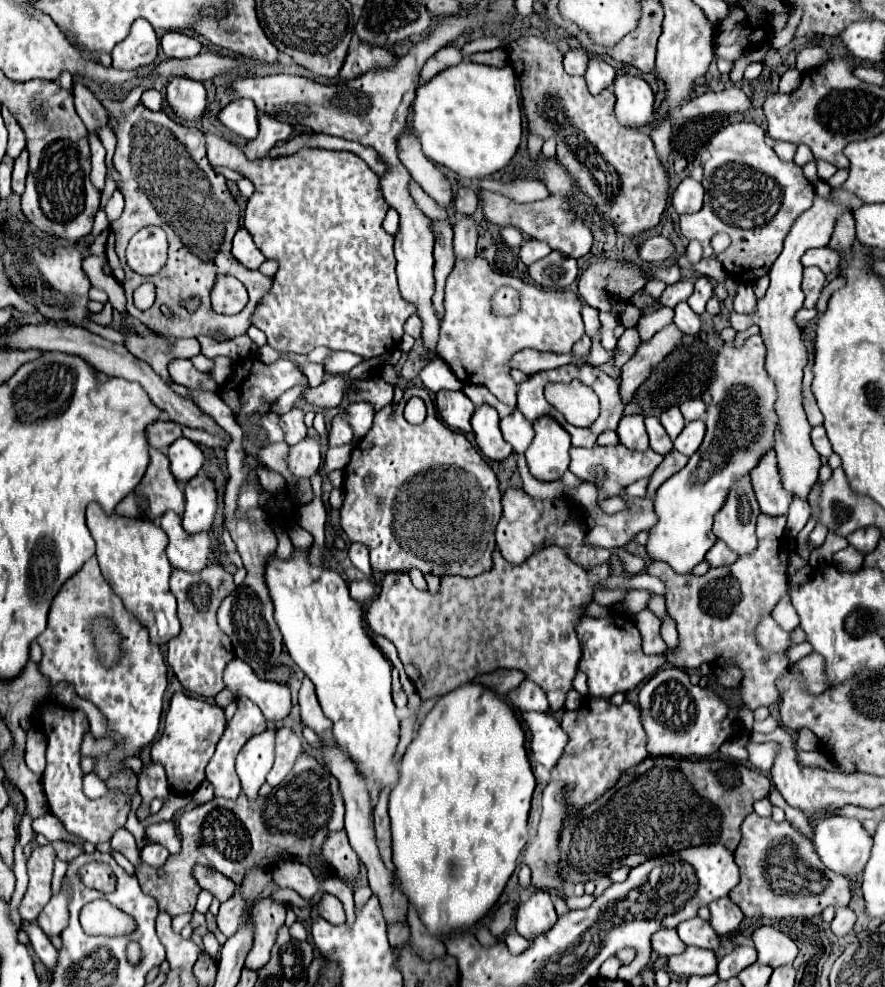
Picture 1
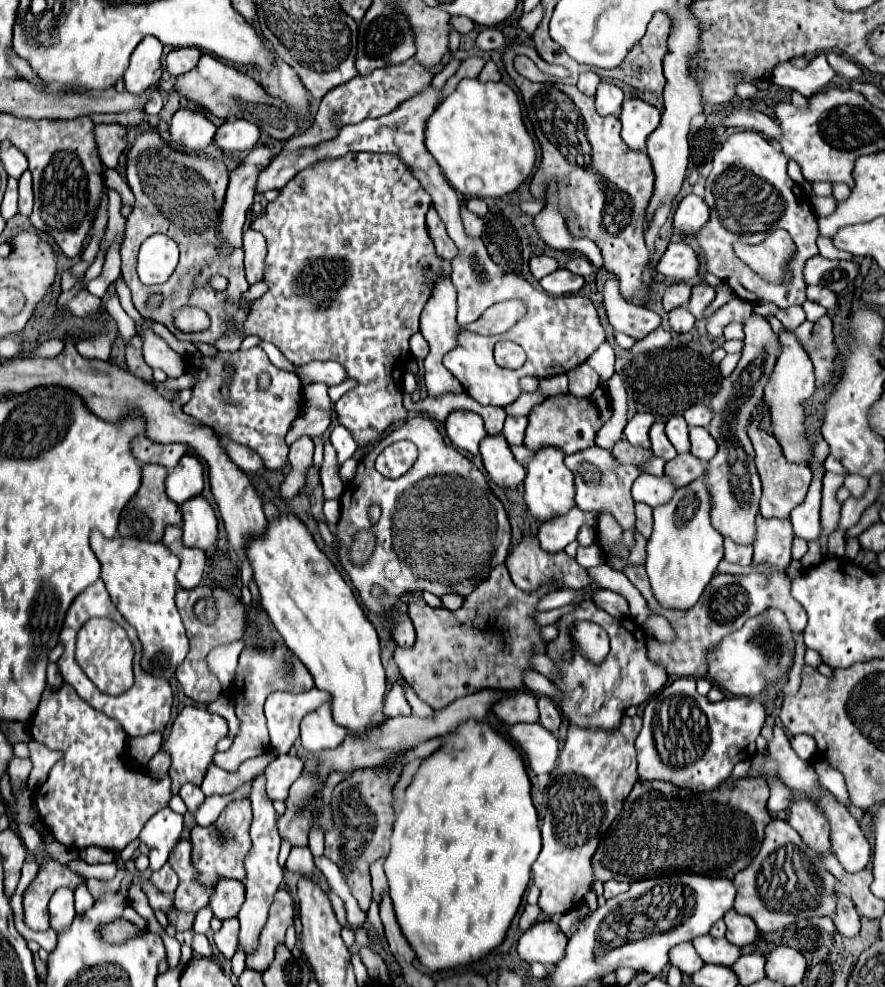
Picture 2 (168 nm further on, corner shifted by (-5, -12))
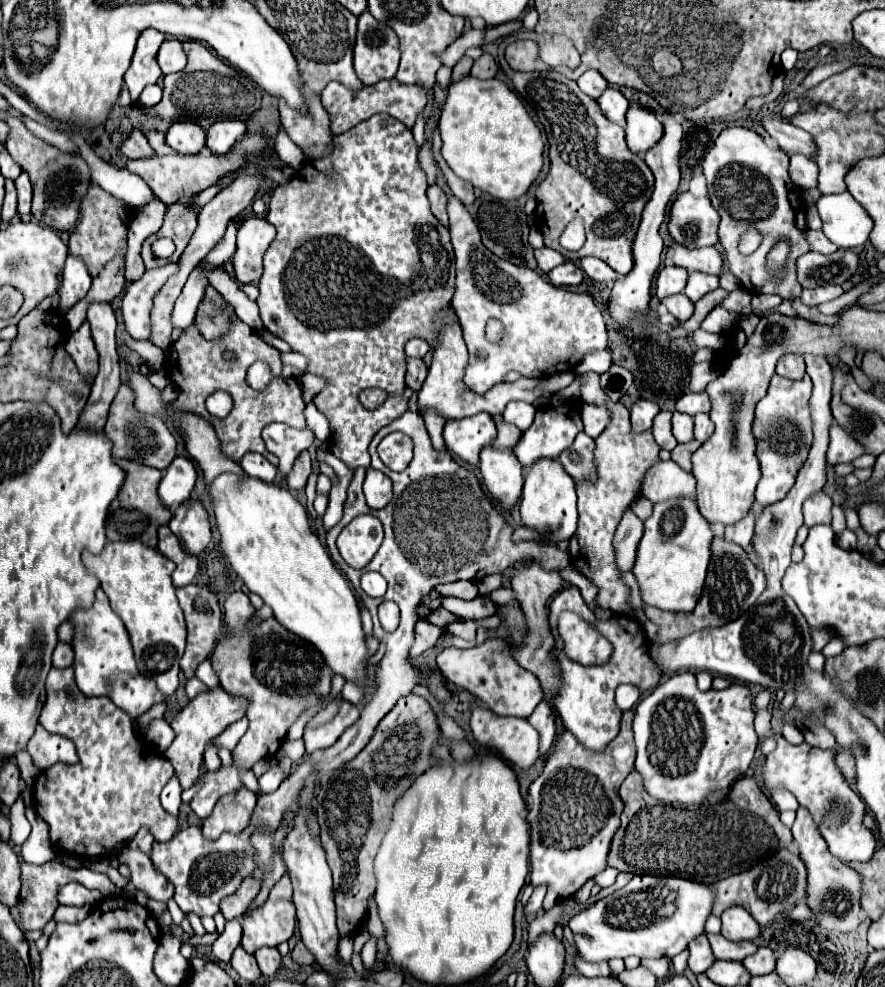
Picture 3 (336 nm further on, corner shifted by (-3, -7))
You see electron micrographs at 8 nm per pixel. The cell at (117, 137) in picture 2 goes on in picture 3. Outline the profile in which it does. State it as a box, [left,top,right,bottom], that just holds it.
[119,129,155,159]

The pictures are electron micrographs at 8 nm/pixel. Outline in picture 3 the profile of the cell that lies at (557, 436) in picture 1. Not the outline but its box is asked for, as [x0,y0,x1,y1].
[521,459,577,541]

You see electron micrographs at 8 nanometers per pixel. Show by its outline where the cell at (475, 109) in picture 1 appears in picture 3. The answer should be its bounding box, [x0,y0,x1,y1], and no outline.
[439,77,543,201]

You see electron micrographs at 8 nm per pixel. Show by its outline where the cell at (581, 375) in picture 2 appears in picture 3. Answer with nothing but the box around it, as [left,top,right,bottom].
[569,373,659,613]

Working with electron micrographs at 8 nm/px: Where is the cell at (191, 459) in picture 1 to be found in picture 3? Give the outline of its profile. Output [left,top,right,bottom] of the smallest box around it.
[159,457,197,507]

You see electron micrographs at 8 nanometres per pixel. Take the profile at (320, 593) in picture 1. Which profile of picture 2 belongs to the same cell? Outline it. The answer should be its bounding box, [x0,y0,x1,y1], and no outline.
[245,512,387,734]

